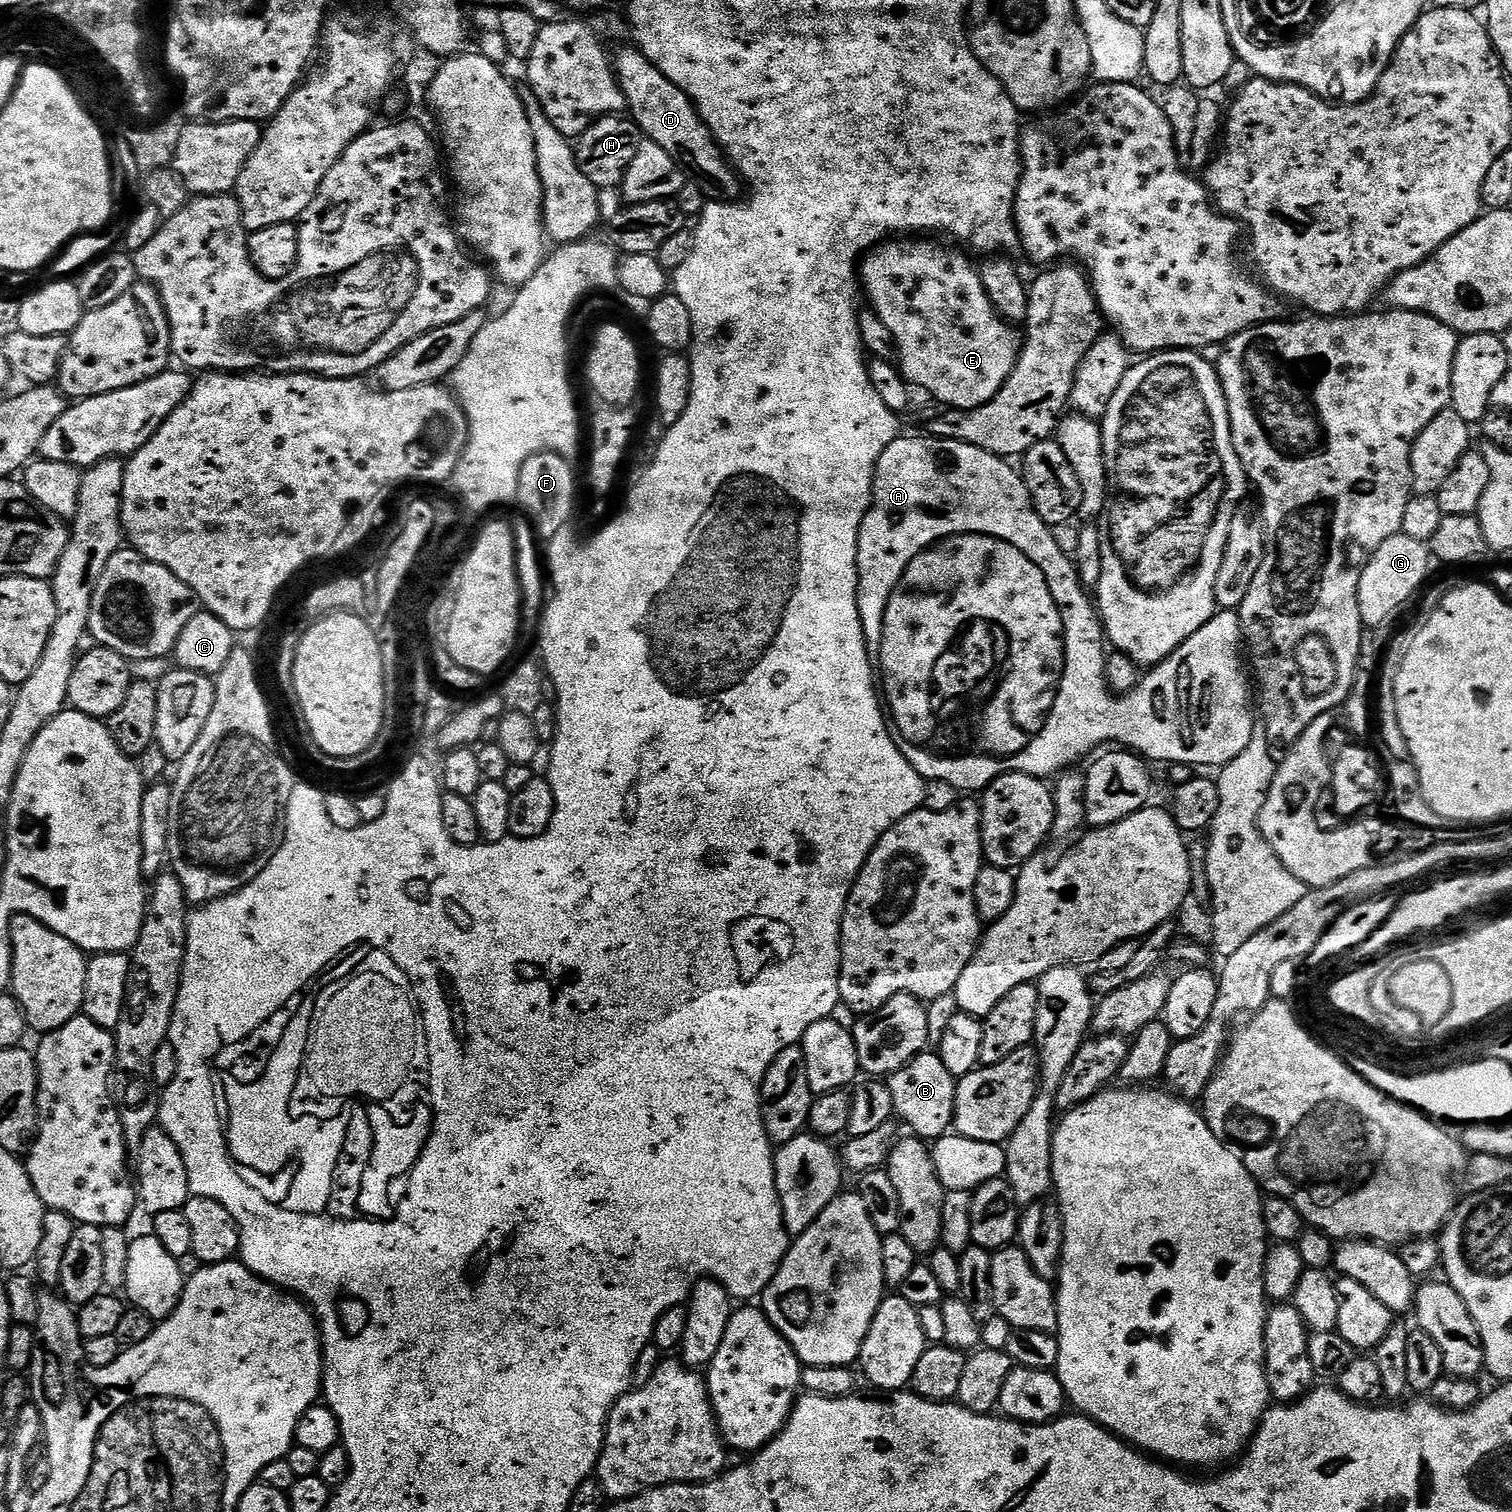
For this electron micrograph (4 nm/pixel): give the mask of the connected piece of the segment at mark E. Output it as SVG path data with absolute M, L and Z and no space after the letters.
M892 238L881 243L871 254L863 257L858 268L858 280L863 295L868 296L871 311L886 322L892 340L896 343L898 367L913 389L925 388L940 404L949 409L977 408L1010 378L1020 356L1022 336L1013 325L994 310L990 298L980 281L977 265L971 264L960 252L935 244L932 238Z

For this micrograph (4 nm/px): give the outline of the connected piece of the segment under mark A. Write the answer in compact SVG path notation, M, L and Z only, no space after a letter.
M901 434L896 437L896 443L886 446L882 458L878 458L876 463L876 473L872 483L872 504L868 507L868 513L862 522L860 533L858 534L858 558L856 559L856 565L858 566L858 590L856 591L856 597L858 598L858 614L862 618L862 630L869 647L873 646L880 639L881 628L879 624L881 615L884 613L884 600L888 600L888 592L892 592L892 584L896 584L896 576L899 576L900 568L908 560L908 556L912 556L912 552L916 552L916 546L928 544L928 540L933 540L935 536L941 536L944 532L961 533L962 531L976 531L978 534L987 534L988 531L994 532L996 537L1006 538L1012 544L1019 545L1022 549L1022 554L1026 558L1030 558L1030 562L1034 562L1034 566L1038 566L1038 570L1042 570L1042 574L1046 574L1046 582L1050 586L1050 594L1054 594L1054 602L1058 606L1058 614L1062 614L1062 626L1064 627L1064 673L1062 674L1062 682L1060 683L1058 694L1054 698L1054 706L1048 711L1048 717L1042 726L1042 730L1033 738L1030 746L1026 746L1026 750L1022 750L1022 754L1018 755L1018 758L1022 760L1020 762L1020 772L1022 774L1041 778L1055 777L1057 774L1071 769L1075 765L1072 763L1075 760L1082 759L1091 748L1096 748L1099 744L1108 744L1111 740L1117 740L1120 743L1117 745L1121 749L1131 750L1143 757L1145 761L1165 760L1168 766L1173 766L1176 763L1184 763L1187 766L1201 764L1204 768L1216 770L1230 763L1234 758L1238 758L1238 754L1242 754L1242 750L1246 750L1246 746L1250 746L1250 738L1254 731L1254 725L1252 725L1254 696L1253 693L1252 696L1248 693L1248 680L1250 684L1250 676L1246 671L1245 661L1242 659L1242 633L1239 615L1232 610L1217 611L1212 620L1206 622L1206 626L1202 626L1202 630L1198 630L1190 638L1186 638L1186 642L1182 642L1182 646L1178 646L1178 650L1174 650L1174 654L1170 654L1161 664L1149 667L1130 691L1123 694L1113 692L1108 687L1108 679L1104 677L1106 633L1097 609L1094 607L1093 597L1092 600L1088 597L1091 595L1086 591L1084 585L1080 583L1080 575L1077 574L1076 565L1070 559L1069 553L1062 551L1058 546L1058 542L1054 542L1052 528L1044 524L1042 518L1035 512L1035 506L1032 504L1031 496L1028 493L1027 486L1024 485L1021 473L1015 467L1012 469L1008 464L1011 463L1007 459L990 454L986 450L978 450L978 446L970 446L969 444L954 442L953 440L941 440L933 438L928 434L925 434L925 436L907 436L907 434Z

